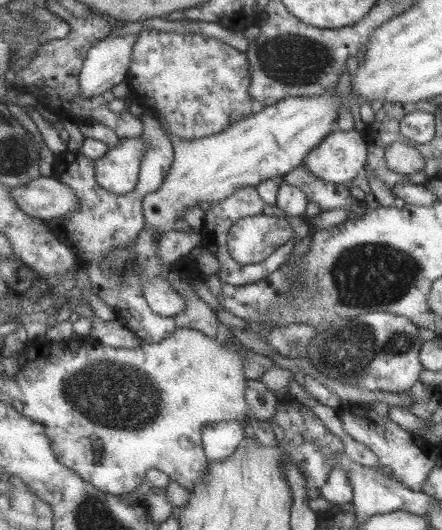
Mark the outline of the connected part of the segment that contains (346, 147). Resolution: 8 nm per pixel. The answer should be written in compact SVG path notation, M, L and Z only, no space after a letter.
M336 129L305 159L313 175L328 183L350 184L369 163L367 130Z

